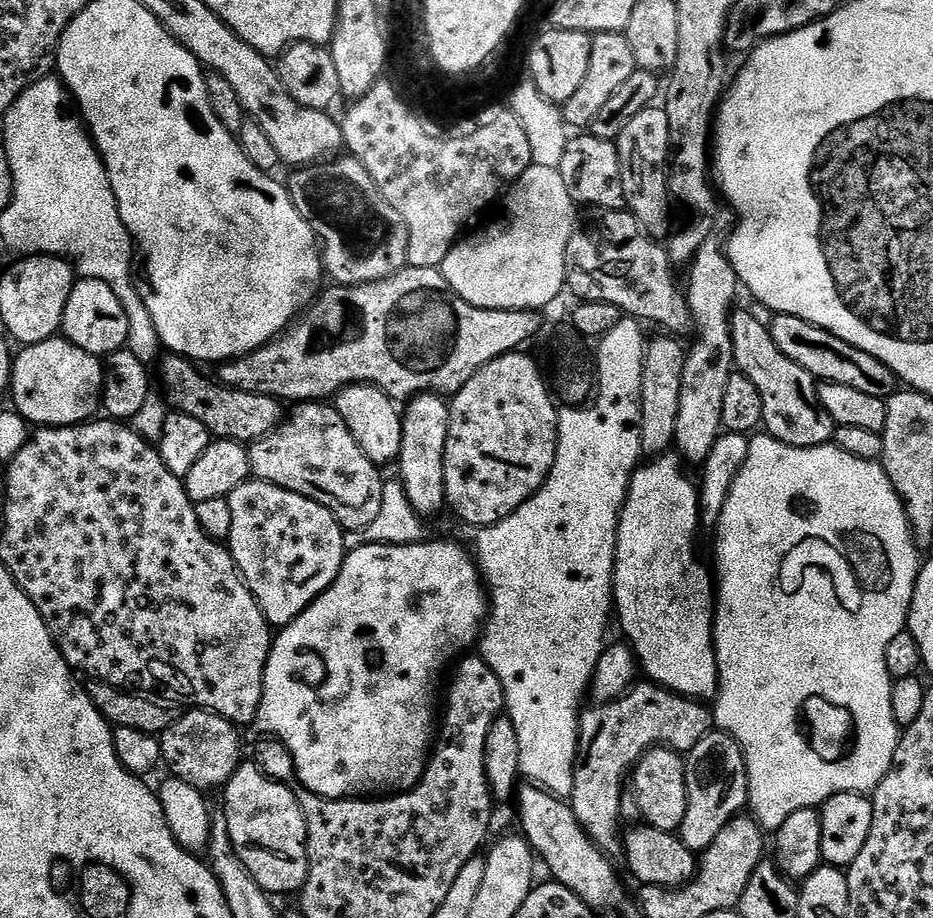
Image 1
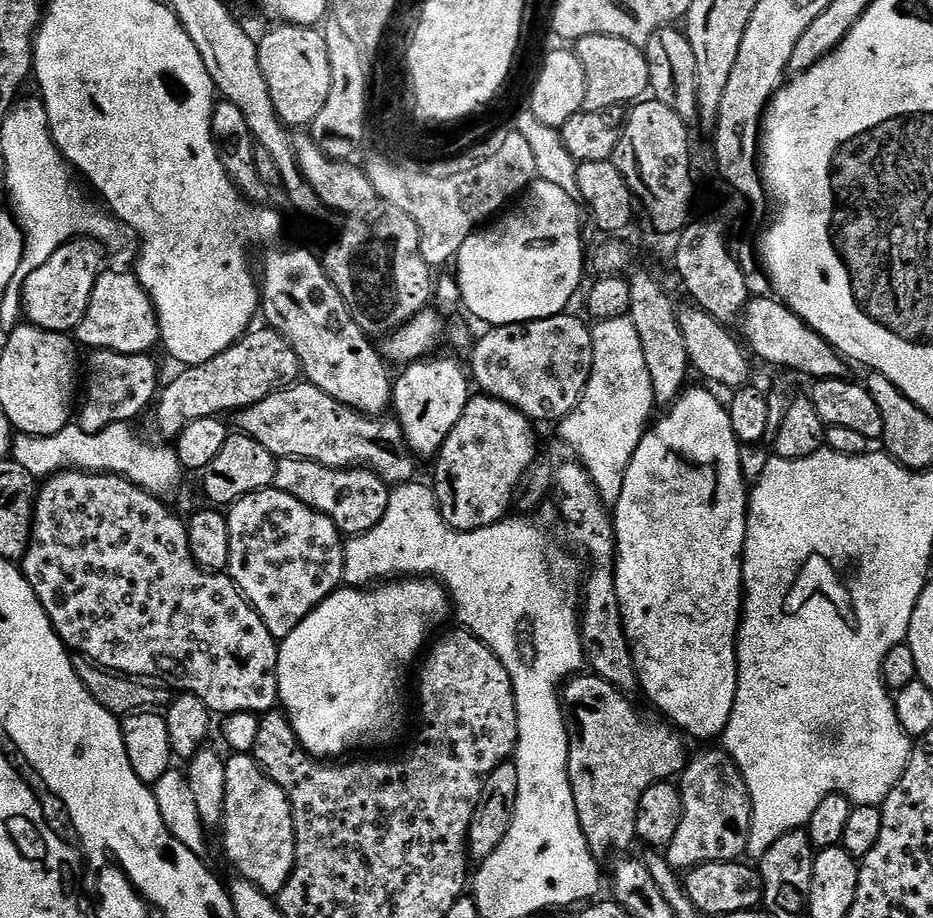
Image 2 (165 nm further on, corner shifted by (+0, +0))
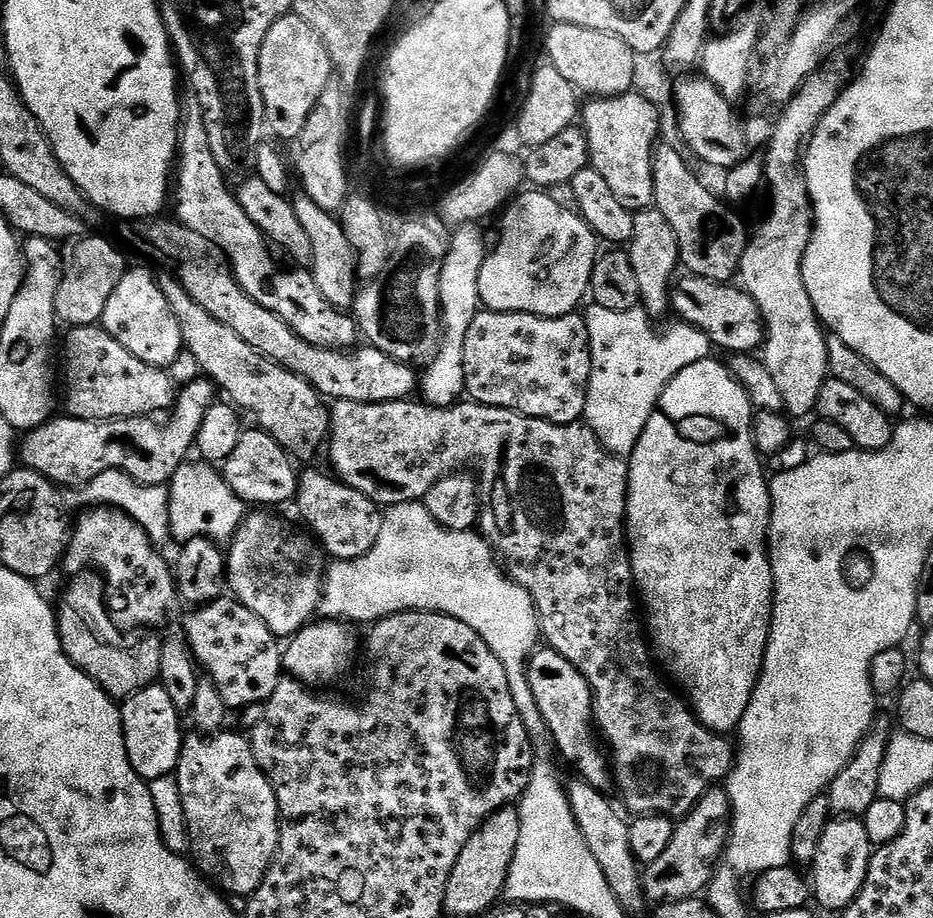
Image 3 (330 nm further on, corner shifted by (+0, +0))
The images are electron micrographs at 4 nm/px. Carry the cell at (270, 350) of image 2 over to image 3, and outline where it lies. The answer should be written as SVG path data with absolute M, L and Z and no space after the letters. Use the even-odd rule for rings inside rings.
M197 378L183 385L175 393L174 403L170 409L168 421L160 425L156 418L147 416L131 416L125 420L79 420L67 414L57 415L48 420L42 426L31 429L28 436L19 441L18 460L23 467L31 468L33 472L42 474L57 486L63 486L68 490L79 490L89 484L98 474L106 470L118 470L134 478L140 484L167 485L181 466L189 459L188 451L193 451L198 434L198 426L202 426L202 418L206 418L206 410L210 410L212 404L217 403L218 388L208 378Z

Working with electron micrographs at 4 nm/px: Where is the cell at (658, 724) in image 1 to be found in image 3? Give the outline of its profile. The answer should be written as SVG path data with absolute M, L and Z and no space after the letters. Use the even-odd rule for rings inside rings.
M540 646L528 660L528 681L530 694L534 694L534 702L538 706L538 714L542 714L544 719L547 735L552 735L552 740L556 743L557 750L564 755L565 762L576 764L577 770L580 771L577 772L579 779L590 786L601 790L611 789L614 773L605 749L594 735L592 688L583 674L570 662L566 662L562 654L547 646Z

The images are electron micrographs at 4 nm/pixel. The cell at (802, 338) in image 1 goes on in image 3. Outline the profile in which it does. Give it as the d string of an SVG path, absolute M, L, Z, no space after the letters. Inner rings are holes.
M684 274L671 286L670 308L680 315L677 317L683 323L702 330L717 349L725 348L728 354L752 354L765 341L764 323L754 298L740 286L732 287L731 283L719 284L701 276Z

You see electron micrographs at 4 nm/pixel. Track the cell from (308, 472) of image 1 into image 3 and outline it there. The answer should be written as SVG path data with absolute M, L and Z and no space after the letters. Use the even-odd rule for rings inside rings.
M301 471L296 486L294 507L300 511L301 518L308 523L307 531L315 537L320 547L332 560L357 560L372 549L374 542L378 542L378 533L382 531L384 512L381 505L366 498L366 494L358 494L358 490L354 490L348 484L343 484L335 475L327 475L322 472Z

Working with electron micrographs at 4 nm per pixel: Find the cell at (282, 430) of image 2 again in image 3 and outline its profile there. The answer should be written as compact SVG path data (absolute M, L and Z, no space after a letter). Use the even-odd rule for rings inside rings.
M409 398L407 400L395 400L394 402L382 402L381 404L371 404L370 402L350 402L349 400L338 400L331 405L331 424L328 430L328 437L326 441L326 452L332 459L331 471L335 473L343 484L348 484L354 490L358 490L358 494L366 494L366 498L370 498L376 504L381 506L391 506L394 504L401 504L402 502L414 502L415 500L423 501L424 495L437 484L439 480L444 479L446 476L459 473L467 464L477 464L480 467L478 471L478 487L480 490L480 519L478 521L479 535L483 536L489 544L492 545L493 552L497 557L503 558L502 564L506 569L508 577L512 579L518 586L522 586L522 590L526 590L526 594L530 594L530 598L536 607L536 617L540 620L540 634L543 643L547 647L554 649L558 654L562 654L562 658L566 658L566 662L570 662L576 667L577 670L583 674L589 687L592 688L592 719L594 721L595 731L598 733L599 739L606 745L607 751L610 753L610 767L614 773L614 788L615 791L620 791L620 796L624 799L626 807L632 811L633 817L637 816L667 816L669 818L683 818L688 815L689 810L694 807L698 801L705 796L711 788L717 787L721 782L727 781L728 775L732 773L732 765L736 762L736 748L734 747L727 735L711 732L708 728L702 726L700 720L693 714L692 709L688 707L688 701L684 699L679 691L670 689L664 685L665 677L658 671L657 665L654 663L653 657L650 655L649 645L646 643L645 633L642 631L642 624L636 620L632 620L632 611L638 608L637 601L634 599L634 581L632 578L632 558L628 555L628 545L626 543L626 513L628 510L628 466L621 457L613 456L602 447L600 440L593 434L592 429L588 427L587 423L577 422L575 424L552 424L548 420L539 420L538 418L530 418L518 414L509 408L495 408L494 406L486 406L485 404L477 404L475 402L457 402L450 408L436 408L432 404L426 404L416 398Z

